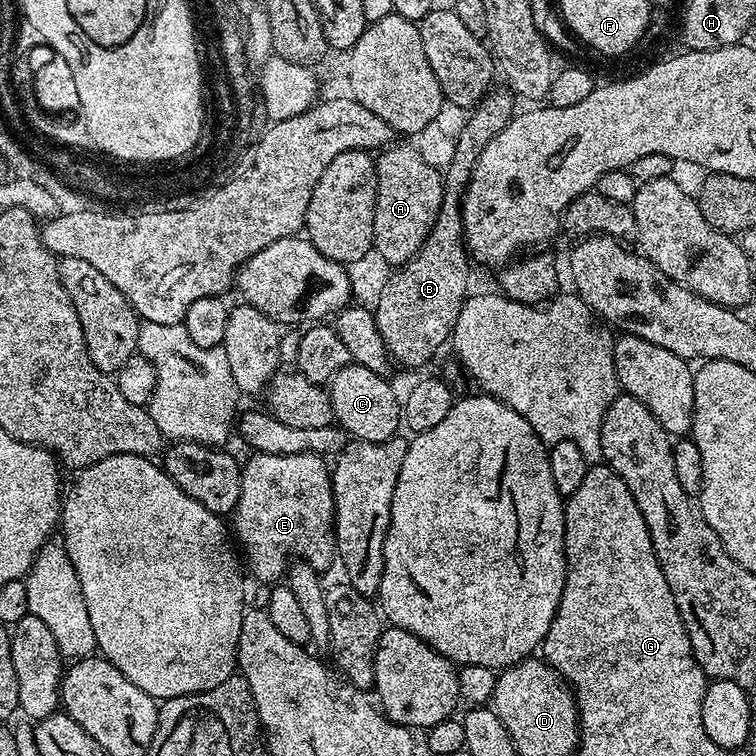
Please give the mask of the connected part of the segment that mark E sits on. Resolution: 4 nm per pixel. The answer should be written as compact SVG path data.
M252 452L249 457L240 470L238 506L230 514L231 531L237 541L244 543L242 556L247 571L249 568L262 583L272 586L285 579L293 558L305 560L317 570L334 564L337 559L336 507L329 461L314 452Z

